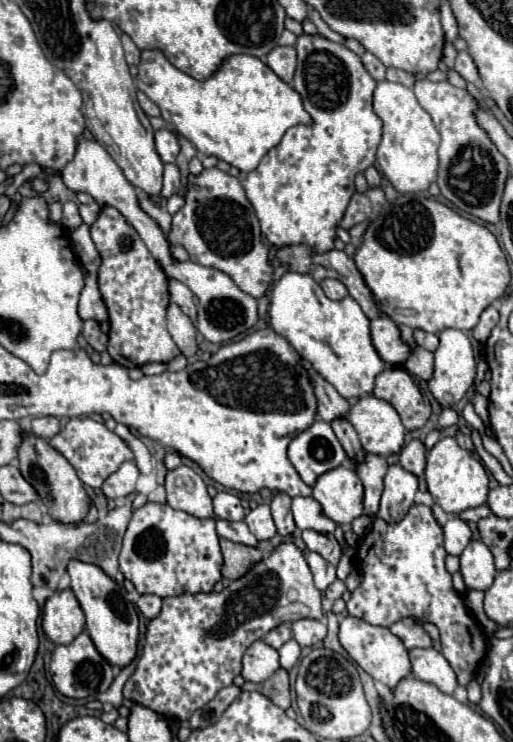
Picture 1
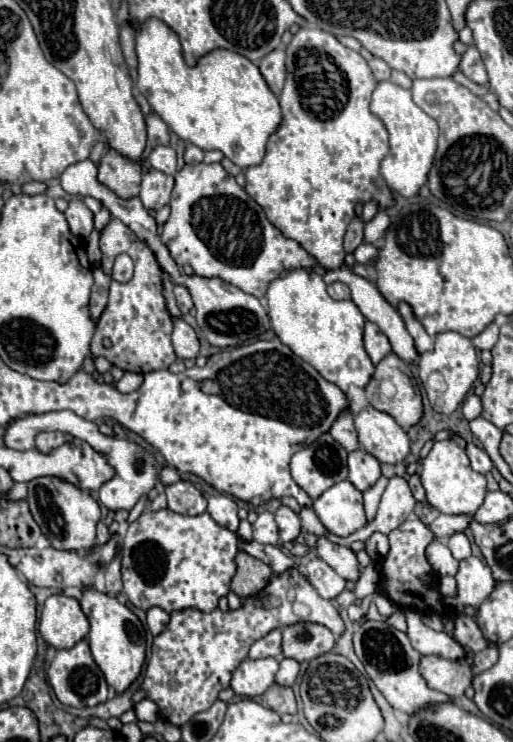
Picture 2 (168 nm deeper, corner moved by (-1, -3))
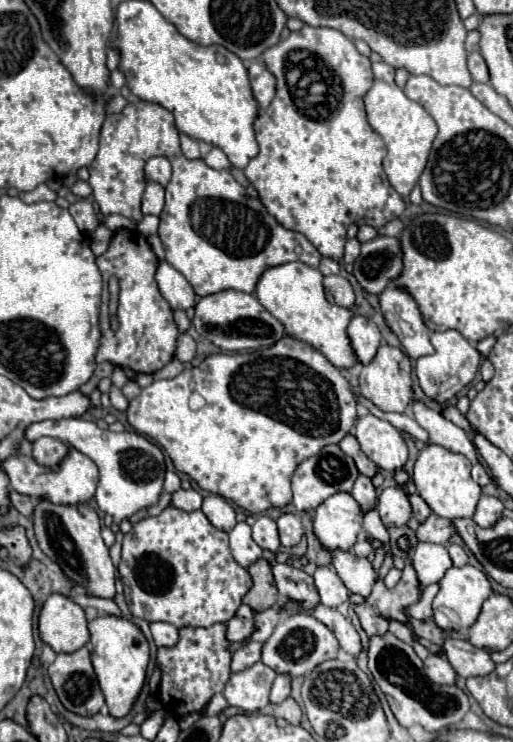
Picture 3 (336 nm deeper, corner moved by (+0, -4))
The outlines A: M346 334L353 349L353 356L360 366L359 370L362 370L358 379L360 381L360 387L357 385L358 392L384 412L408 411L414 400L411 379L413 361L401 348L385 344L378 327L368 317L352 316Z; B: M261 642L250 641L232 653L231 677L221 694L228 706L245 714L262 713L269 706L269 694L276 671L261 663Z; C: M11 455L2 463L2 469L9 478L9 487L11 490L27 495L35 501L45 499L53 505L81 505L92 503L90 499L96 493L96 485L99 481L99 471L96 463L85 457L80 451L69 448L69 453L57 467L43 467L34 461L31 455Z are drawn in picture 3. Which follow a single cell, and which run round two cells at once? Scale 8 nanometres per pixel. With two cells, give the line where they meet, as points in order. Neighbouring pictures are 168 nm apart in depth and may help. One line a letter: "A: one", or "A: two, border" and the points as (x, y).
A: two, border (384, 343), (376, 350), (375, 354), (366, 364), (360, 366)
B: two, border (260, 661), (258, 660), (254, 664), (231, 674)
C: one

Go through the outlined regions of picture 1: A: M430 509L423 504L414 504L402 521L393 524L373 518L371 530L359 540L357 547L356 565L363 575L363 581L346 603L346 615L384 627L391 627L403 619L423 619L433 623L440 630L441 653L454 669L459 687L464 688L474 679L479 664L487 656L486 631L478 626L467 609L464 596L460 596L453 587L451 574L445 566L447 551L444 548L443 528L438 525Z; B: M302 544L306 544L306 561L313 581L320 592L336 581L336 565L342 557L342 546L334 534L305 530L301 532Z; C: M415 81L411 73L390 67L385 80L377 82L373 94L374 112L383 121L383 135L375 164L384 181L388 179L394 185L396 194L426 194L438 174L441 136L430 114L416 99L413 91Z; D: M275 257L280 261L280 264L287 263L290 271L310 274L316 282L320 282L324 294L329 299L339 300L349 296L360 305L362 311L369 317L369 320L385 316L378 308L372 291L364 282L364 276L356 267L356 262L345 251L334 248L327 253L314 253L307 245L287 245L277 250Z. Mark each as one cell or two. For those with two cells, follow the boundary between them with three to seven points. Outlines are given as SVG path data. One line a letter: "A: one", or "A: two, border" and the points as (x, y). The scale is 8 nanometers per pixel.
A: one
B: two, border (307, 551), (318, 552), (335, 566)
C: two, border (385, 80), (399, 82), (412, 88)
D: two, border (320, 282), (328, 277), (337, 278), (349, 295)

